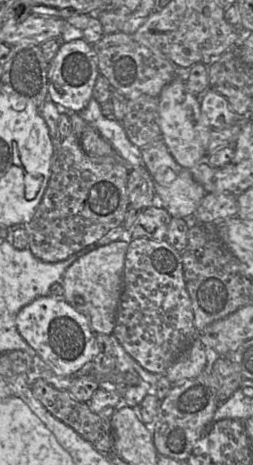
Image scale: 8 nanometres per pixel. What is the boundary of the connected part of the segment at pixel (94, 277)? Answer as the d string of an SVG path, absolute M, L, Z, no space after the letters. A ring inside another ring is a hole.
M122 240L99 246L76 259L63 275L63 299L88 319L95 334L113 334L127 248Z

